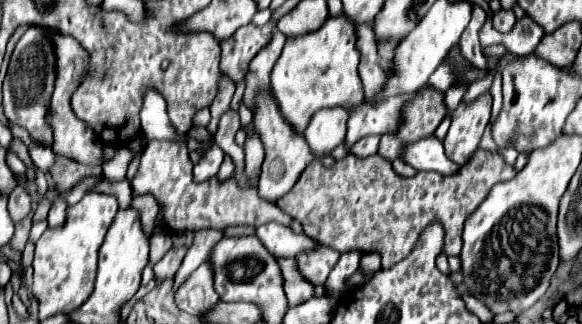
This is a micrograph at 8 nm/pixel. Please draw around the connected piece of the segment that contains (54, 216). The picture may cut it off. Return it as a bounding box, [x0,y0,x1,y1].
[47,198,67,228]

